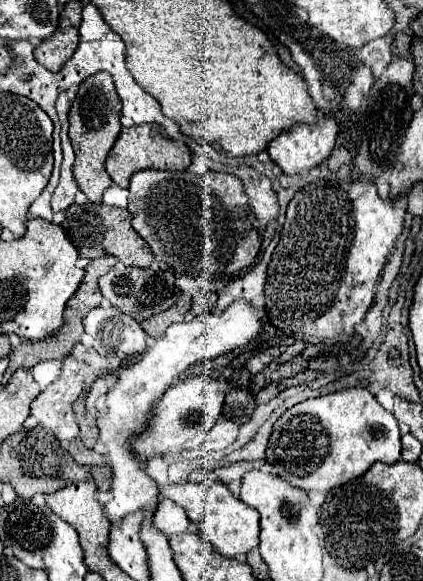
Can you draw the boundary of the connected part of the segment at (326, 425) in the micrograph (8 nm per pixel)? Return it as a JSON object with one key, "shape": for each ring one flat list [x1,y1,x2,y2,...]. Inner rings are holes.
{"shape":[[365,387,343,389,331,395,297,403,283,417,277,419,267,447,267,463,273,467,273,473,307,493,309,491,327,493,333,487,347,483,345,465,351,471,363,473,377,461,391,465,397,463,399,457,401,457,401,435,397,419,393,417,391,411,385,411],[347,439,351,439,349,459,345,447]]}

